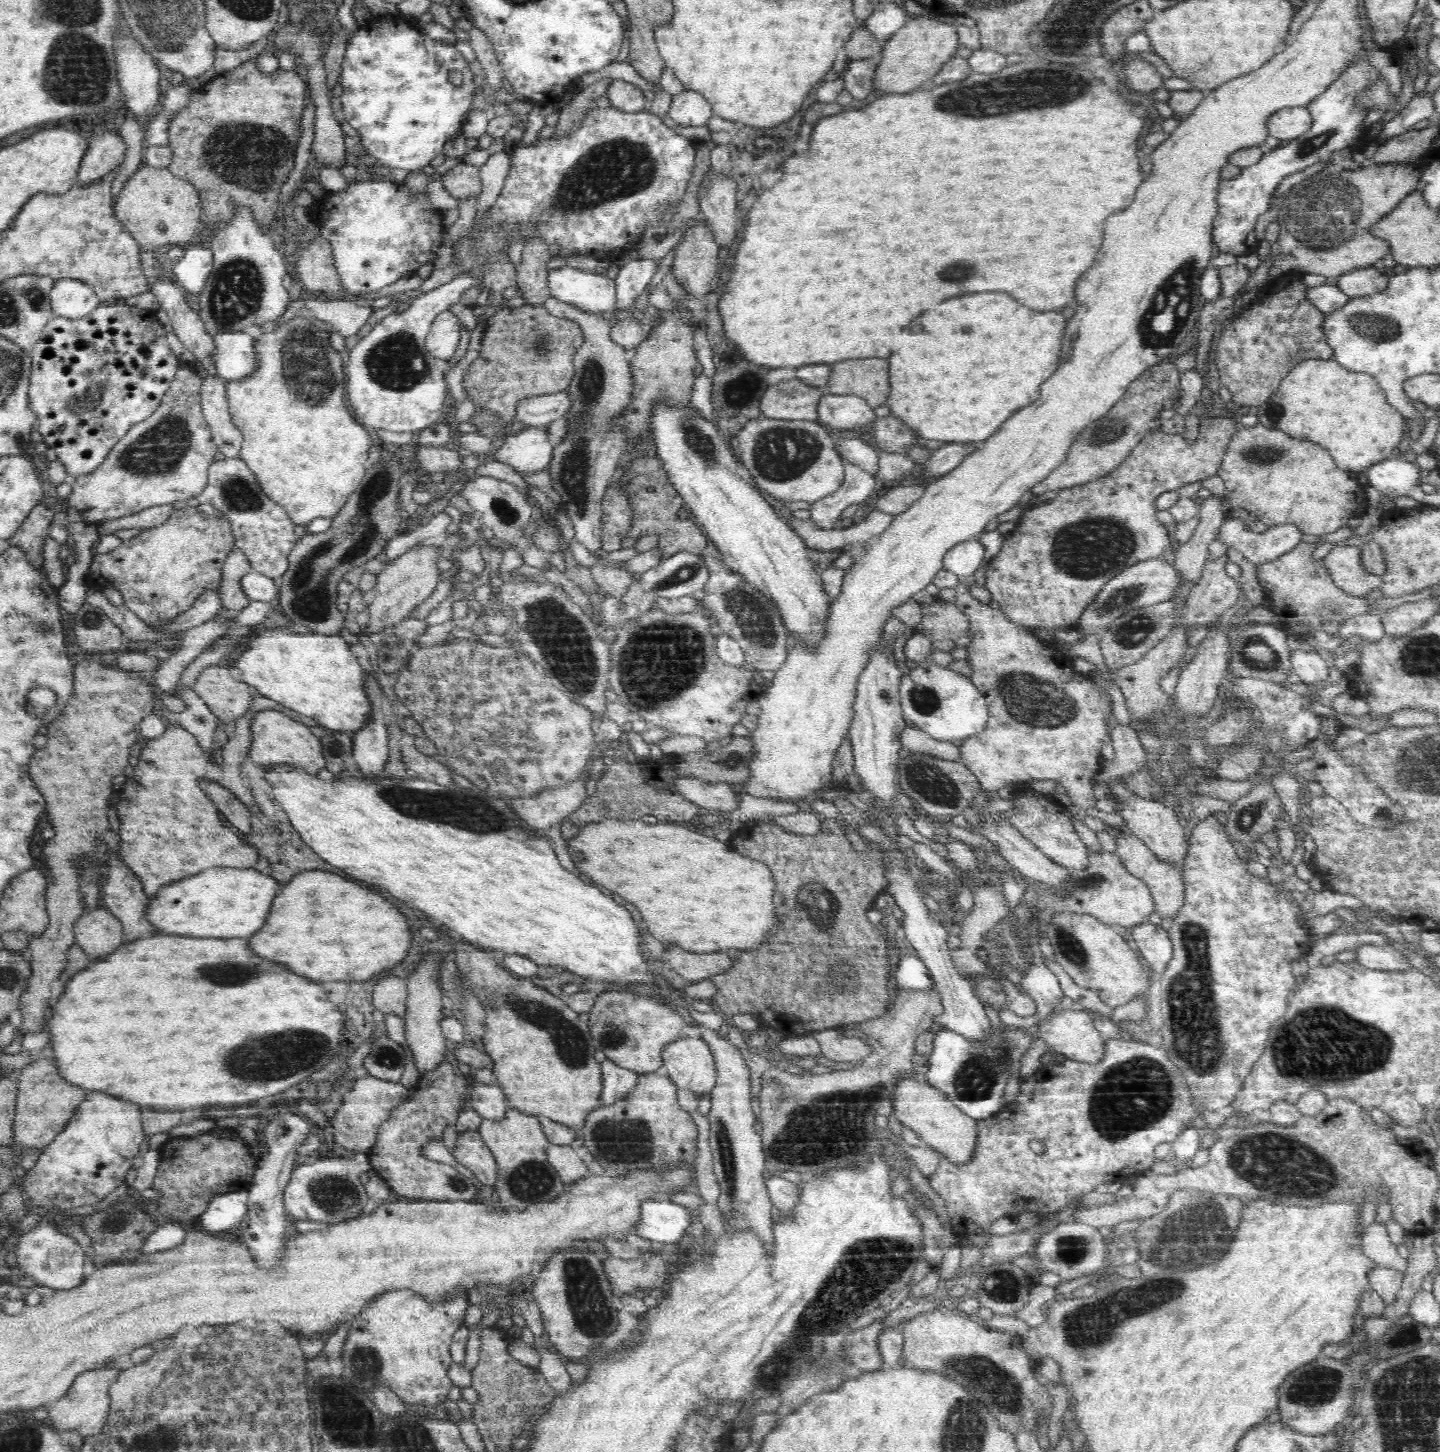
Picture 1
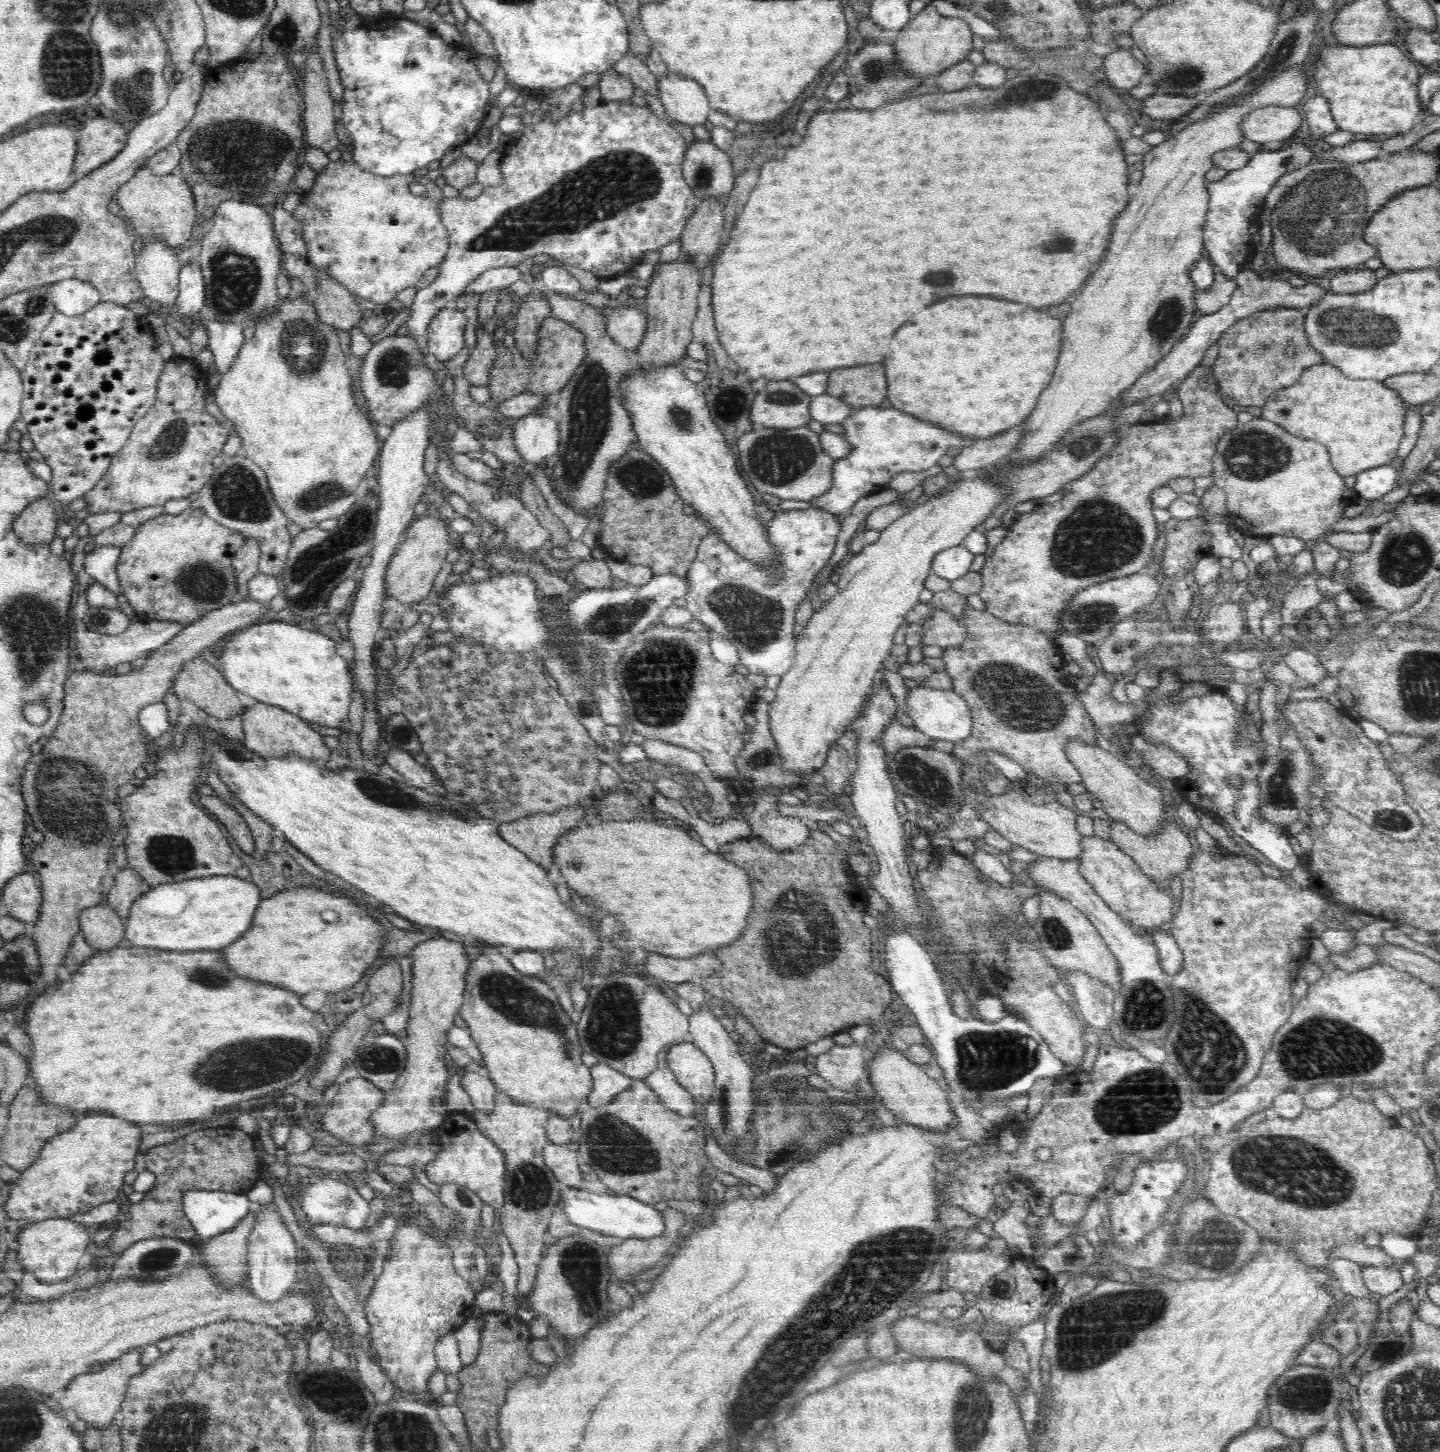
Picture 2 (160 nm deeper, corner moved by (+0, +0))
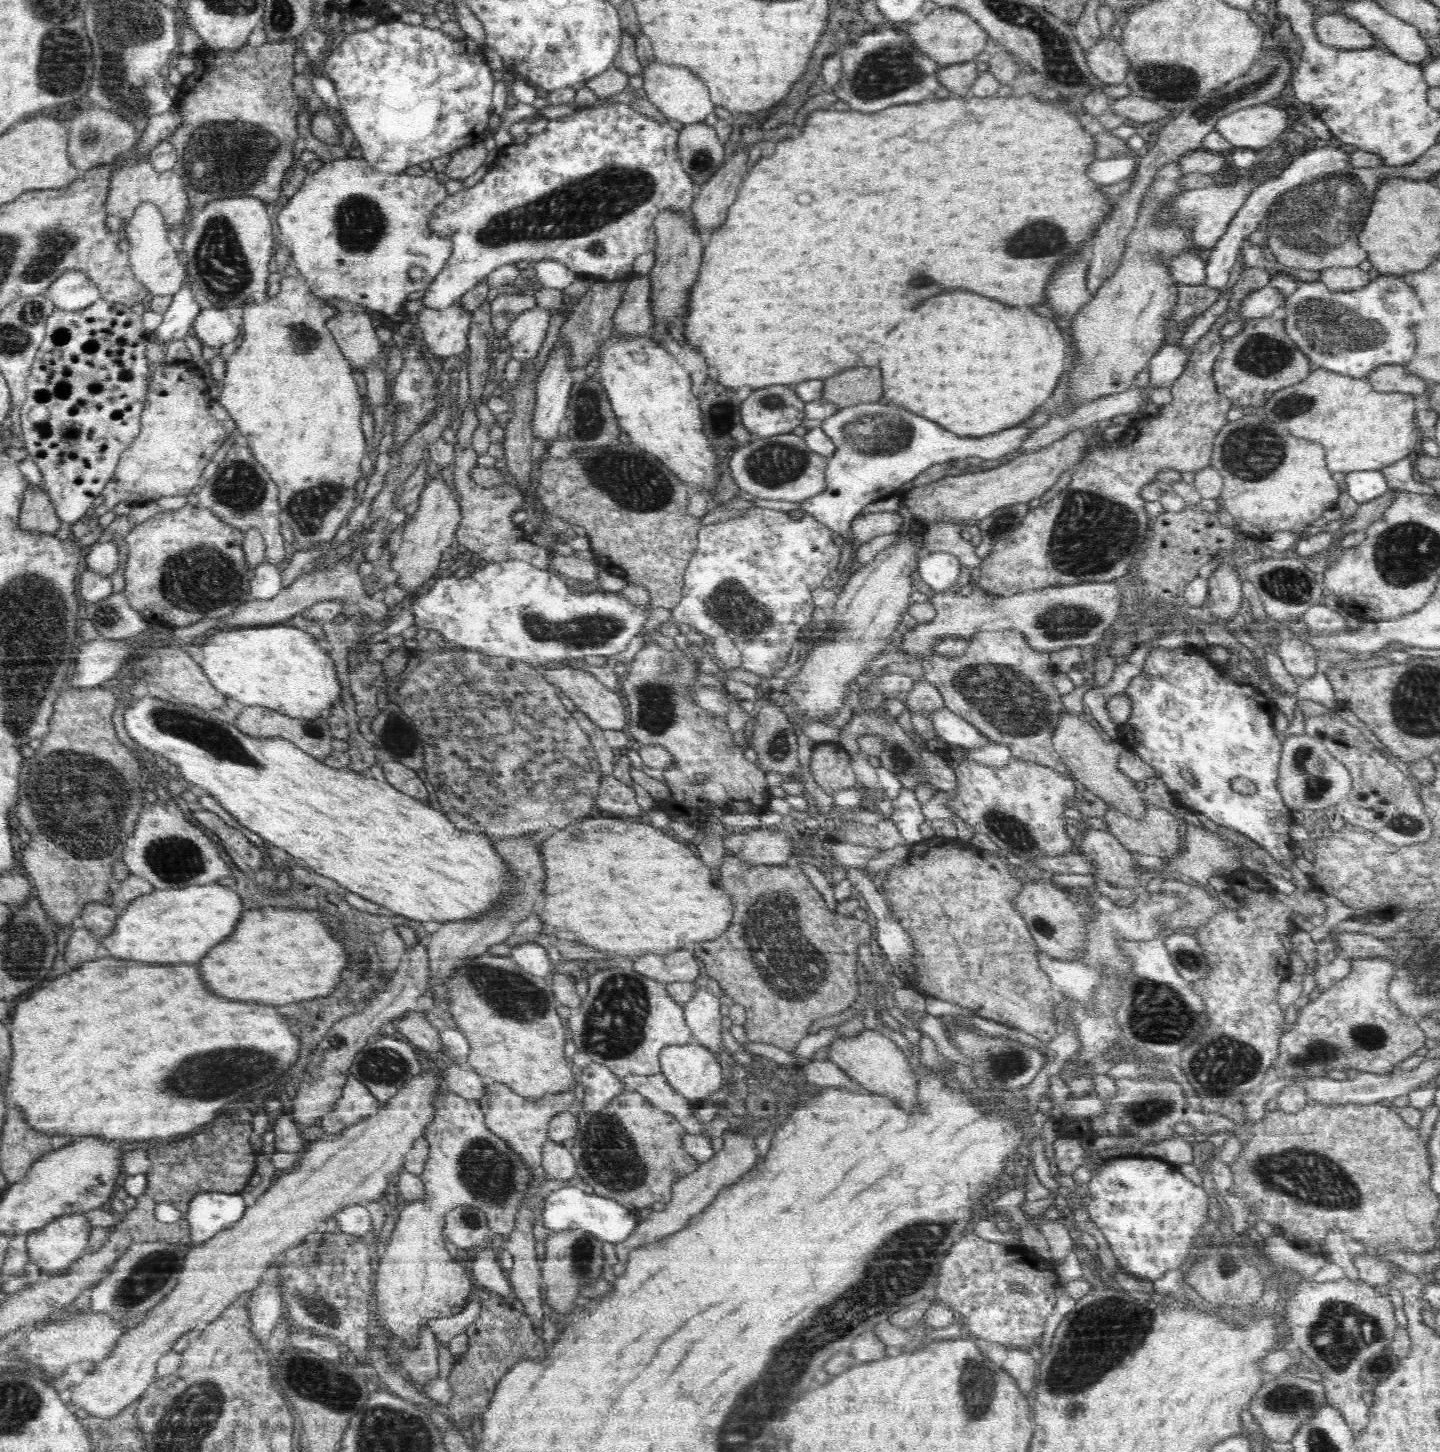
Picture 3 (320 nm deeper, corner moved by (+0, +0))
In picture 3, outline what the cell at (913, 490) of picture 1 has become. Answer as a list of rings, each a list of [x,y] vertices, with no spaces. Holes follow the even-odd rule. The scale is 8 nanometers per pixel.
[[[898,511],[858,515],[850,522],[851,538],[854,538],[860,545],[866,544],[872,538],[896,533],[902,525],[902,515]]]

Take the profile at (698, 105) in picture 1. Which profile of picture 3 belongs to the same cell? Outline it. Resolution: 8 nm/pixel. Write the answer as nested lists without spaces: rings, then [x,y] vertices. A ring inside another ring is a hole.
[[[654,61],[643,67],[641,75],[644,79],[645,98],[656,108],[659,108],[668,119],[677,120],[683,125],[689,125],[704,120],[713,111],[714,104],[706,83],[686,67],[677,67],[676,65]]]

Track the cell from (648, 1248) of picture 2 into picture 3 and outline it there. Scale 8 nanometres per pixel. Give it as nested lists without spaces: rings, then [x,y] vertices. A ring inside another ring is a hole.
[[[730,1130],[723,1134],[723,1148],[710,1160],[699,1164],[699,1167],[690,1172],[686,1178],[681,1177],[671,1187],[671,1199],[666,1203],[666,1208],[661,1212],[652,1212],[648,1220],[639,1221],[632,1234],[623,1242],[616,1243],[615,1251],[619,1263],[626,1263],[630,1252],[644,1246],[660,1242],[666,1236],[672,1236],[683,1230],[690,1222],[692,1216],[703,1212],[714,1200],[720,1190],[728,1188],[745,1175],[750,1167],[757,1161],[759,1151],[756,1149],[752,1137],[746,1137],[744,1133]]]

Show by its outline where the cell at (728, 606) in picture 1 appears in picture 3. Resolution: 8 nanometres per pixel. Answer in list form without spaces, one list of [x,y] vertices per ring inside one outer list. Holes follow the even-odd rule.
[[[751,507],[743,510],[742,516],[736,518],[728,518],[716,524],[703,526],[697,534],[697,548],[696,552],[692,555],[688,568],[684,575],[684,586],[682,598],[678,606],[671,611],[672,620],[688,624],[699,633],[707,635],[709,638],[714,639],[718,636],[726,636],[734,641],[734,644],[741,651],[742,668],[753,672],[757,675],[772,676],[772,674],[788,664],[788,655],[790,650],[797,646],[798,634],[812,621],[812,612],[814,612],[815,604],[811,601],[812,591],[815,588],[822,587],[824,578],[836,570],[838,562],[840,562],[840,541],[832,538],[833,531],[816,520],[814,516],[810,516],[805,512],[804,517],[795,520],[788,516],[788,512],[782,512],[763,507]]]

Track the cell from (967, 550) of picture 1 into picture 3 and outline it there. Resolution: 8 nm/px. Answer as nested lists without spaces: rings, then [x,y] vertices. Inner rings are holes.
[[[932,552],[920,560],[918,571],[932,592],[946,592],[955,589],[961,567],[959,557],[952,553]]]

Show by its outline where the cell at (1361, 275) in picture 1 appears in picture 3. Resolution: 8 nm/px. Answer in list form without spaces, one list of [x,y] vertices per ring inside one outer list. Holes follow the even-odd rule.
[[[1358,267],[1328,268],[1320,271],[1320,283],[1332,292],[1349,292],[1370,284],[1369,272]]]

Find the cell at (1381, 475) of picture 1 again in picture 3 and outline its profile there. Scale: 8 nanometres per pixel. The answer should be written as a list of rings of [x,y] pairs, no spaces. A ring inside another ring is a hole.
[[[1381,469],[1346,473],[1343,487],[1359,504],[1370,502],[1388,492],[1389,486]]]

